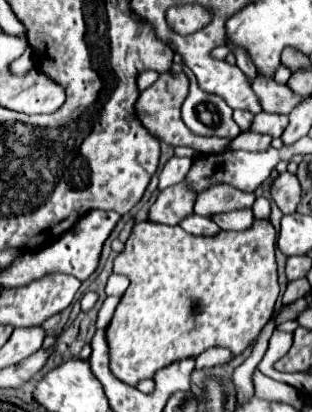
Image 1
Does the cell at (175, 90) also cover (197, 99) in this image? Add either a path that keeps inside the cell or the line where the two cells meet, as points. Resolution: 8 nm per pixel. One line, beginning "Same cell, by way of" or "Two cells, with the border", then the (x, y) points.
Two cells, with the border (189, 79), (189, 94), (186, 96), (185, 101), (183, 101), (180, 110), (183, 123), (195, 135), (233, 138)

